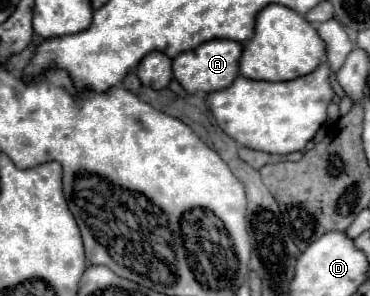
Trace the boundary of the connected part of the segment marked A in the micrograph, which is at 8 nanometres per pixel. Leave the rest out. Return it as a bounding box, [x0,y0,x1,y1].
[173,39,243,93]

